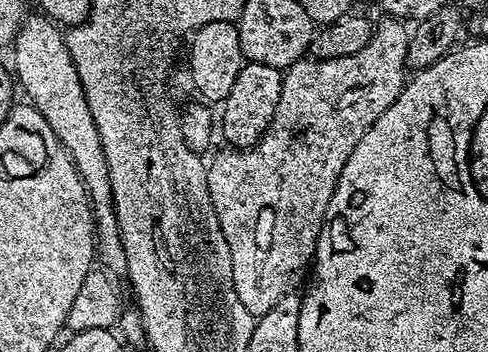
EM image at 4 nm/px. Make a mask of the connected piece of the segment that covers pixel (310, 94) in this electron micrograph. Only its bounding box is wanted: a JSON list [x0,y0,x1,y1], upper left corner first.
[207,18,410,317]

